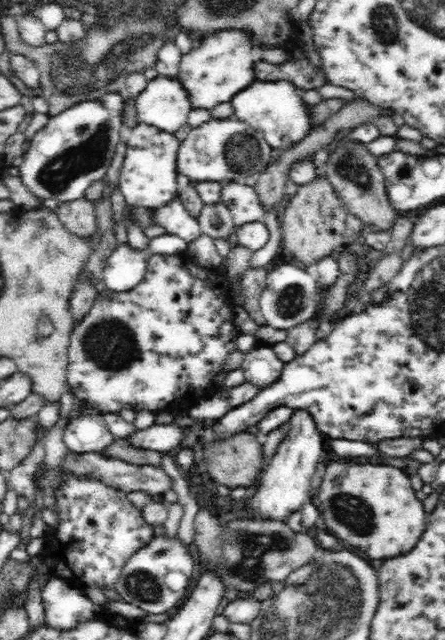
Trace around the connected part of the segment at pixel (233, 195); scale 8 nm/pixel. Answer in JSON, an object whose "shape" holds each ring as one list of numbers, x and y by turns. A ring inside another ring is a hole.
{"shape":[[228,180,221,184,221,202,229,209,233,217,233,224,235,224,235,231,233,235,227,239,231,245,236,245,237,234,236,229,245,225,245,223,253,221,263,222,265,219,265,212,259,204,259,197,255,192,254,187,239,183,237,181]]}

